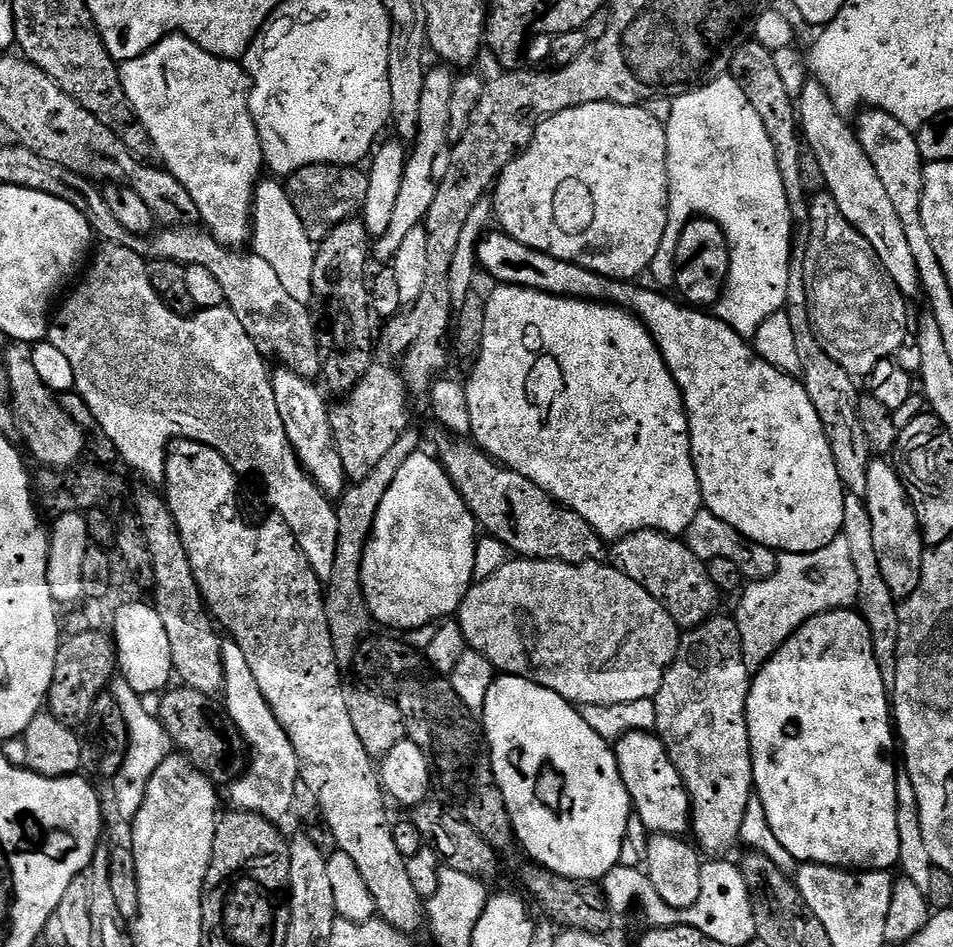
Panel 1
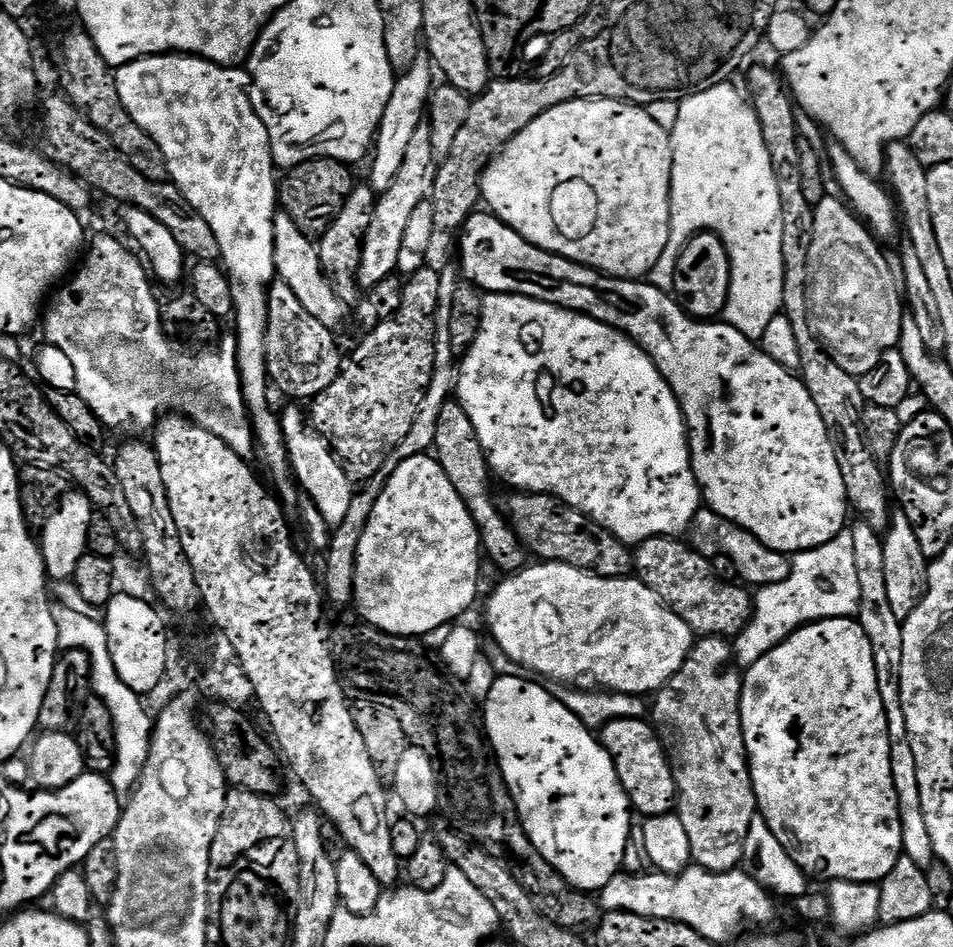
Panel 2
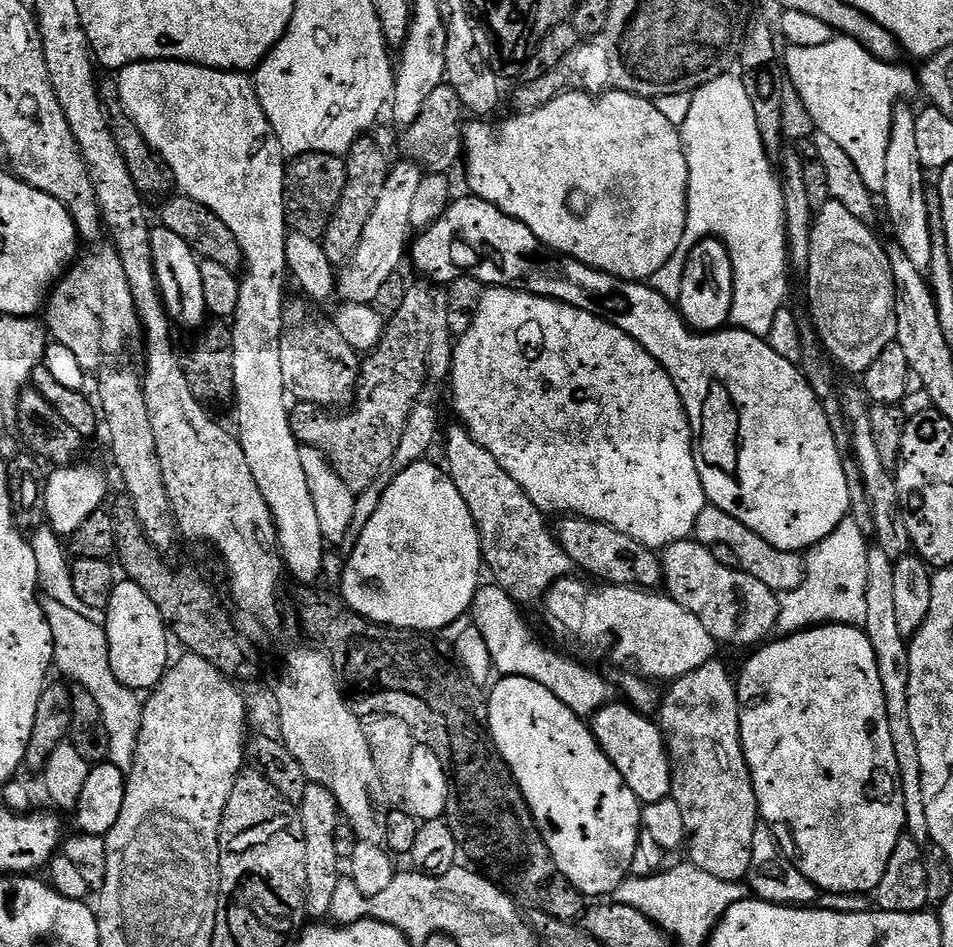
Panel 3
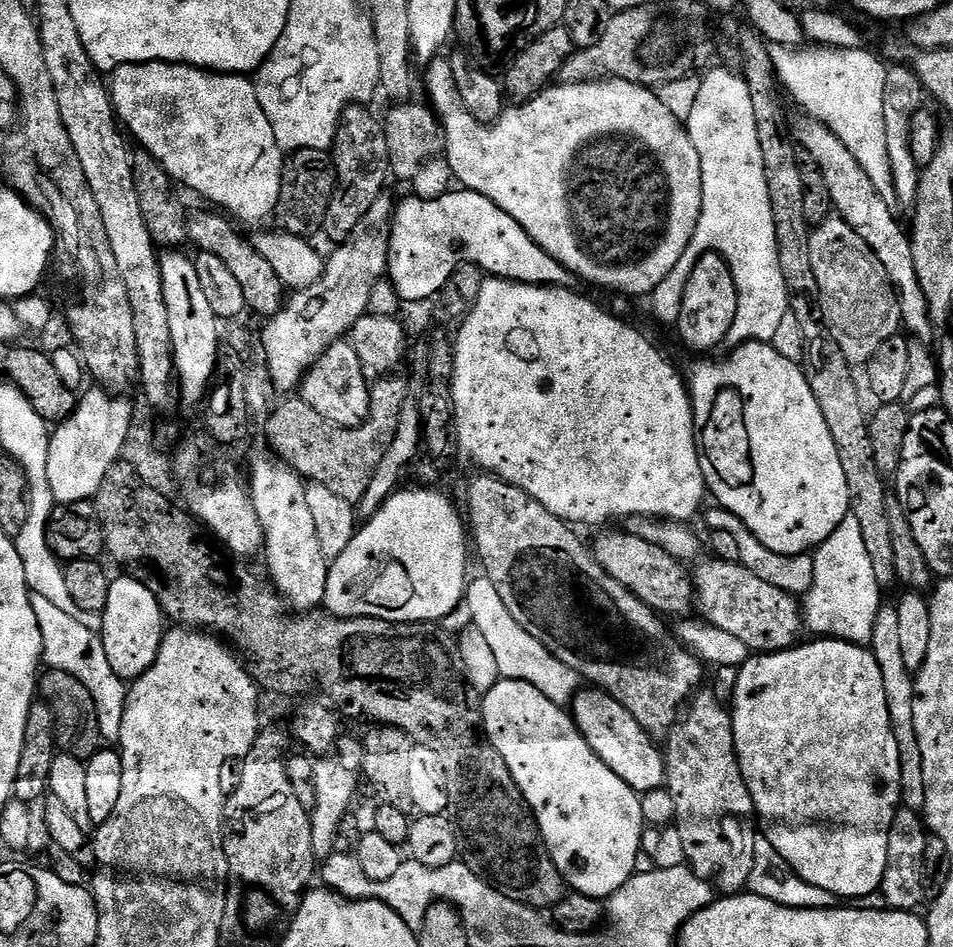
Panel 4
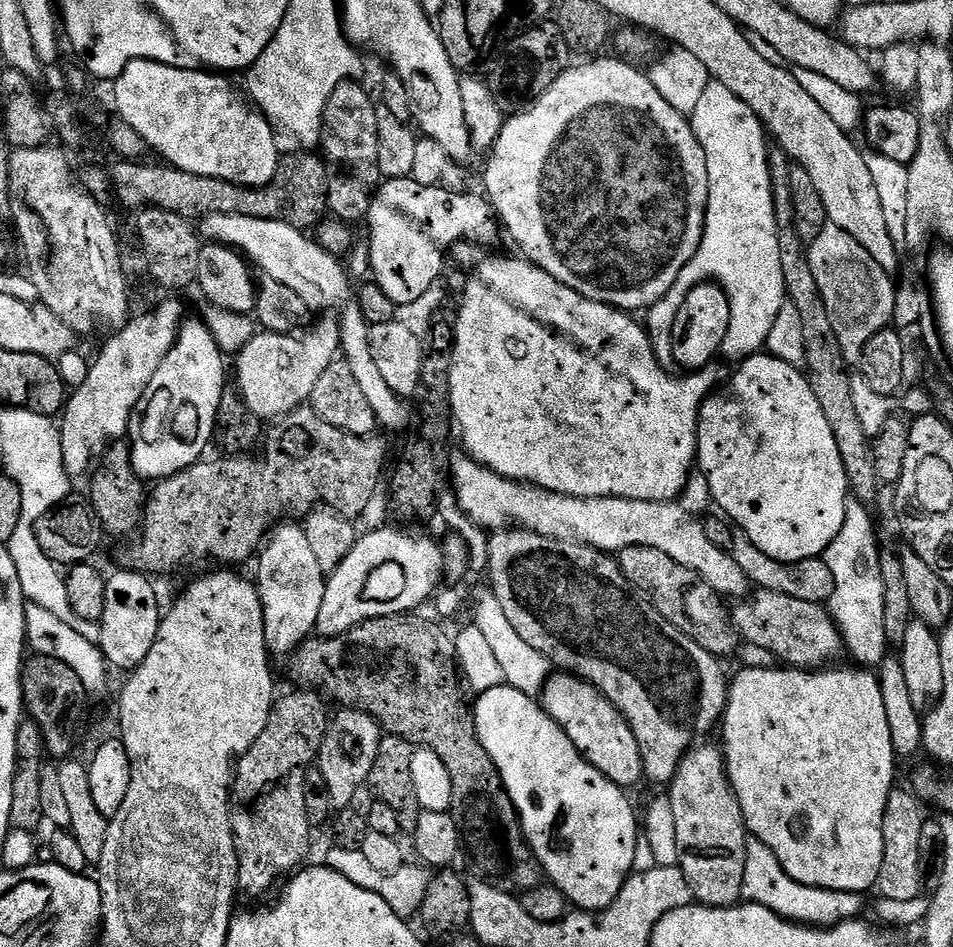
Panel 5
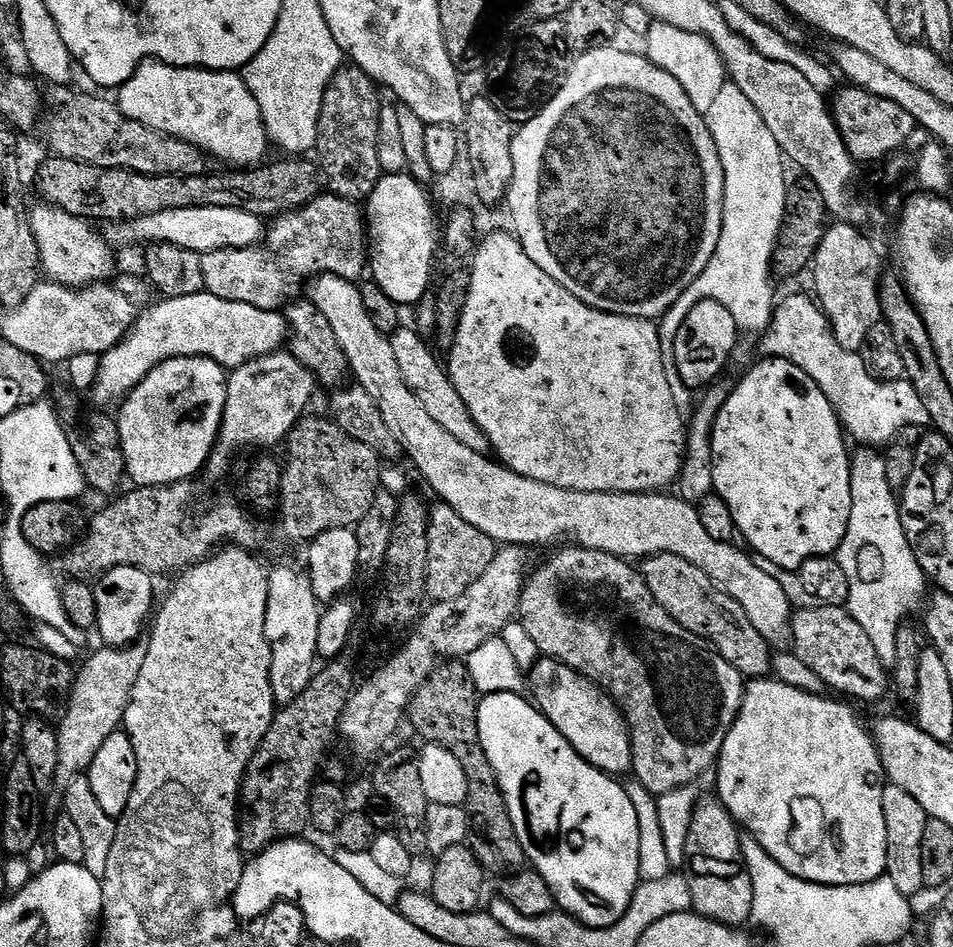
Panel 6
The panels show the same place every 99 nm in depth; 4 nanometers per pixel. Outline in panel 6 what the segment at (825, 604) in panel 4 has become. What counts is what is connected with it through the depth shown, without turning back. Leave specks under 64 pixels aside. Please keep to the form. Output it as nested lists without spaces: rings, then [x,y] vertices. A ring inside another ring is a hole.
[[[860,446],[851,453],[850,490],[852,509],[846,538],[842,538],[838,559],[848,583],[848,613],[870,634],[878,658],[886,666],[895,662],[895,635],[900,625],[926,604],[926,577],[900,521],[897,493],[887,480],[885,457],[872,446]]]

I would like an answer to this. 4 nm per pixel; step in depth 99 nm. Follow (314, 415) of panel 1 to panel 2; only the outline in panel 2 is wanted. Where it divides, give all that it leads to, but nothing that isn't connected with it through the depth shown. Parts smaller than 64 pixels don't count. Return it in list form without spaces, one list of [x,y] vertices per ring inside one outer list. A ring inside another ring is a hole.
[[[292,406],[282,412],[280,416],[280,425],[282,434],[286,442],[288,451],[288,461],[292,463],[292,475],[299,487],[308,491],[307,499],[311,501],[326,518],[328,527],[336,529],[339,524],[346,519],[346,514],[350,511],[350,502],[354,495],[354,486],[342,470],[340,461],[336,459],[336,453],[332,450],[332,445],[325,440],[324,435],[312,427],[305,409],[300,406]]]

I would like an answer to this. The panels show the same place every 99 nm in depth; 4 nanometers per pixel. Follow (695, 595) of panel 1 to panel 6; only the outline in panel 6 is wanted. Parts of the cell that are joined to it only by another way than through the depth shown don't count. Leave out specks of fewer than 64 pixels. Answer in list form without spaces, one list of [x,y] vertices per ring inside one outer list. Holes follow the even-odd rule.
[[[822,606],[821,608],[801,608],[792,618],[792,639],[790,641],[791,651],[795,652],[810,670],[822,678],[822,682],[829,688],[833,688],[833,693],[844,698],[856,700],[880,700],[890,692],[890,672],[883,662],[878,658],[878,650],[874,650],[874,642],[870,642],[870,634],[858,626],[858,622],[850,613],[847,607]]]

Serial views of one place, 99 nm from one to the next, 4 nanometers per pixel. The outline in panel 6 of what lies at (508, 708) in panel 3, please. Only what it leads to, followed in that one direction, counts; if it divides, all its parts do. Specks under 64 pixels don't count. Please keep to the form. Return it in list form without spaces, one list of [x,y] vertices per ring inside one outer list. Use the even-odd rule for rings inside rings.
[[[490,693],[479,701],[478,710],[478,734],[482,742],[482,750],[486,750],[486,758],[490,758],[490,766],[494,766],[494,774],[500,783],[500,789],[504,795],[506,806],[510,810],[510,822],[514,822],[514,830],[518,834],[518,842],[522,842],[525,861],[537,872],[546,878],[546,886],[556,899],[556,907],[559,911],[567,912],[576,920],[581,920],[588,928],[609,928],[614,926],[626,914],[630,902],[634,898],[636,888],[642,883],[640,879],[640,855],[638,854],[638,810],[637,801],[628,797],[626,789],[620,785],[619,779],[613,778],[607,772],[600,771],[594,765],[588,764],[576,753],[574,746],[558,734],[558,730],[536,707],[531,699],[514,693]]]

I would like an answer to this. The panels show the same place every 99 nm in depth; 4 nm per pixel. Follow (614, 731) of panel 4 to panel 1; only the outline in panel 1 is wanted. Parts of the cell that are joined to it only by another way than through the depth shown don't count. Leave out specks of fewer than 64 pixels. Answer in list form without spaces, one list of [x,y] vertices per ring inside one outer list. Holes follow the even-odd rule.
[[[631,732],[615,741],[614,751],[618,770],[622,774],[622,782],[630,794],[632,807],[638,820],[640,816],[641,826],[648,831],[648,834],[683,837],[689,831],[692,823],[692,801],[678,770],[674,770],[674,762],[670,762],[666,746],[660,741],[659,736],[652,732]]]

